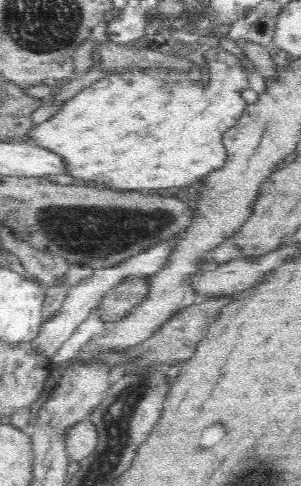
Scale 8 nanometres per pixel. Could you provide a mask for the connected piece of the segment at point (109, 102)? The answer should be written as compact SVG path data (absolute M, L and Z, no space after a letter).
M220 45L212 47L204 54L207 65L209 65L209 80L208 86L202 84L192 84L188 78L184 78L182 73L170 72L166 68L132 68L126 70L122 74L112 74L108 78L102 78L94 84L87 86L81 90L74 98L68 100L62 105L62 108L52 115L48 120L34 125L32 130L28 131L23 140L28 140L30 143L46 148L55 152L58 156L64 159L66 168L65 173L76 180L84 180L84 182L94 182L98 186L109 186L117 191L137 190L150 194L148 190L156 190L156 188L178 188L187 187L196 184L202 180L209 172L220 168L226 162L227 152L223 143L223 134L233 127L240 115L246 108L246 101L242 99L240 93L249 88L247 72L241 65L241 59L228 50L224 50Z

